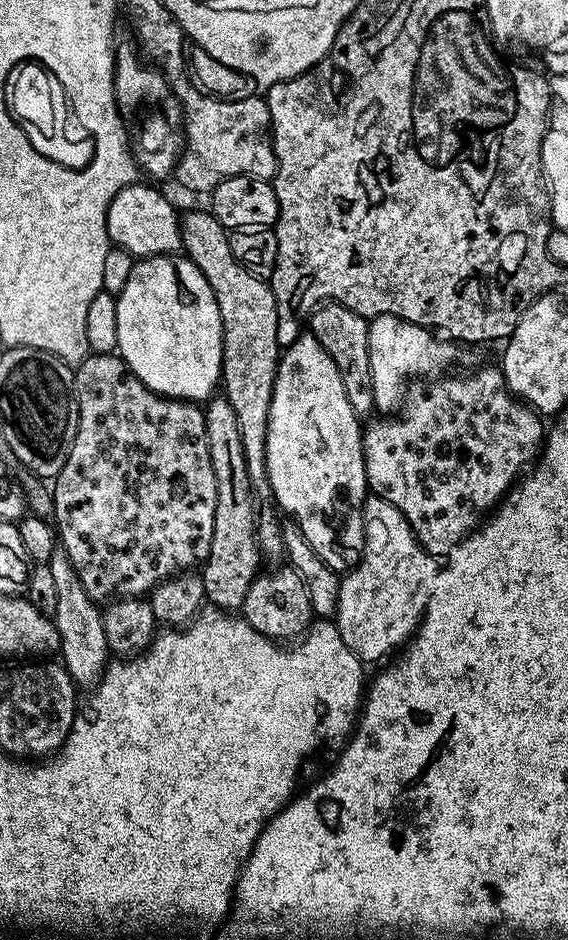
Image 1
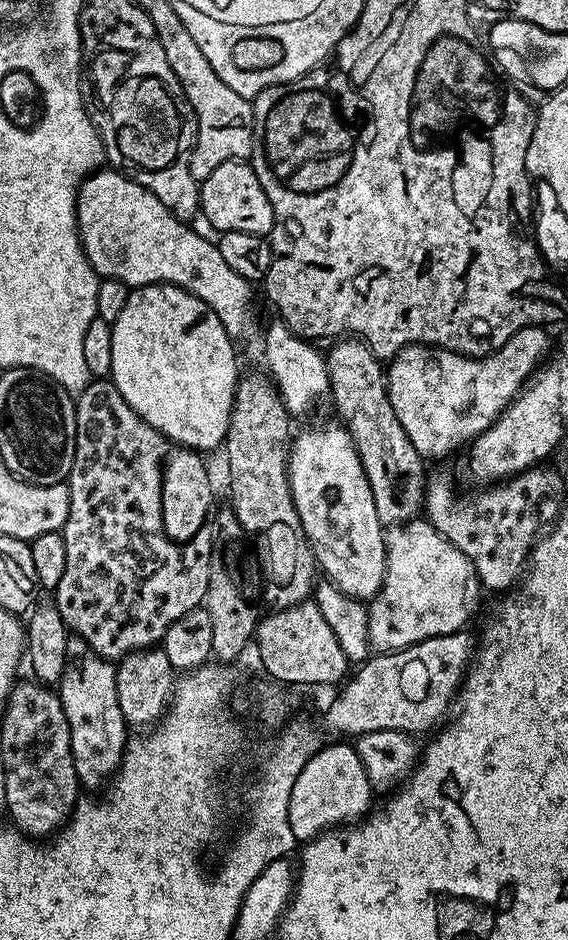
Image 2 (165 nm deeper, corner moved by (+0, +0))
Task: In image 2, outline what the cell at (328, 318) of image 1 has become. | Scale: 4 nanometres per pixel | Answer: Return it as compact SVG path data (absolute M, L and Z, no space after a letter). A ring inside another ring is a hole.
M340 338L335 341L336 344L332 349L327 349L326 359L328 361L328 387L330 389L330 400L336 403L336 412L345 428L348 429L350 438L356 447L358 458L362 462L362 470L366 470L366 478L370 482L370 494L374 494L374 510L378 510L378 518L381 525L399 526L405 524L407 520L417 519L421 515L424 507L424 489L426 487L426 467L425 461L418 454L418 450L414 450L414 442L410 442L410 438L406 438L406 430L402 430L402 422L398 422L397 416L394 414L394 406L390 406L390 398L388 397L388 386L386 383L386 372L382 367L382 362L376 357L372 351L368 349L367 344L359 338Z

